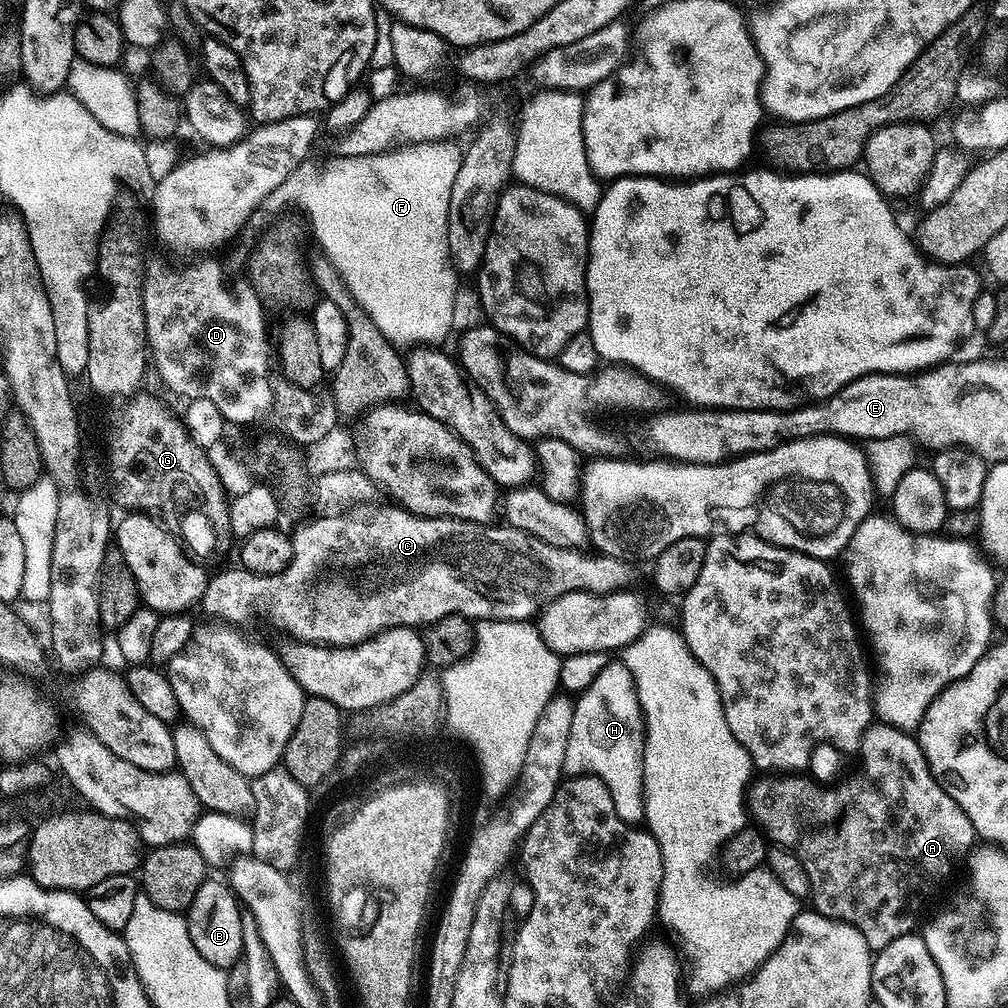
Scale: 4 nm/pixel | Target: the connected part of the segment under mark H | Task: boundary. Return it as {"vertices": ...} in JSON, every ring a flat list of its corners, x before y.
{"vertices":[[622,662,605,663,598,675,594,676,587,688,579,693,580,697,575,697,574,707,572,710,572,721,570,722,570,738,566,742,566,758,564,759,564,771,568,774,587,774,596,776,608,787,610,794,614,798,614,810,618,810,618,818,625,820,627,824,636,824,644,819,644,771,640,765,644,759,644,722,640,714,640,703,636,697,636,683,630,674,630,670]]}

